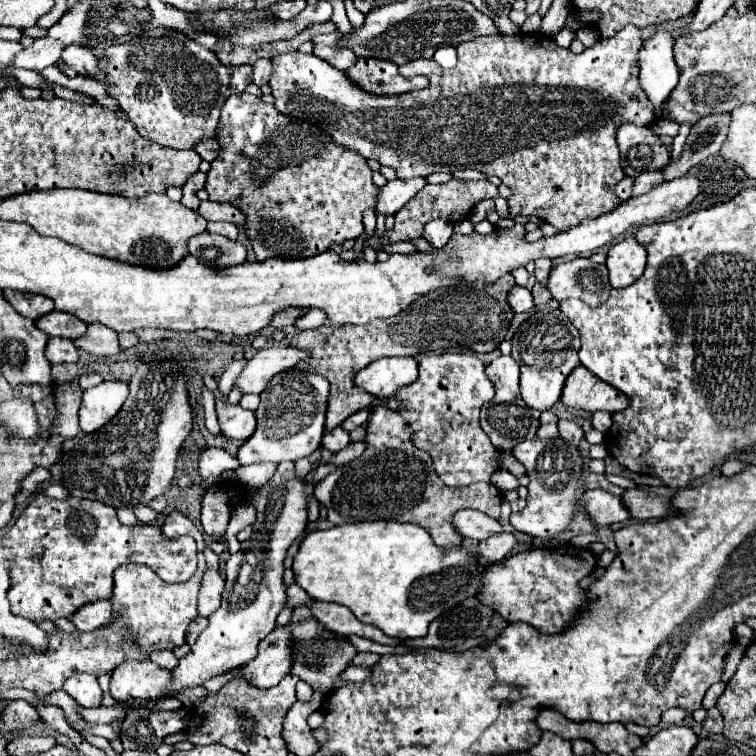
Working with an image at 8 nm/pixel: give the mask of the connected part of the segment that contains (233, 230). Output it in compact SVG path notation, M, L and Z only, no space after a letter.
M208 222L208 230L226 236L228 240L236 240L238 238L238 228L230 222Z

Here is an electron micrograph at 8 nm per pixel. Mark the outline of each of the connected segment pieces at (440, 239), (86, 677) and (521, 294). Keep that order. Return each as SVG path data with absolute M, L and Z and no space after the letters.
M432 220L432 222L426 224L422 236L424 236L434 248L442 248L442 246L450 240L452 232L454 232L454 228L452 228L450 222L446 222L446 220Z
M76 674L64 682L64 692L68 692L80 706L92 708L102 704L102 688L98 678L92 674Z
M514 286L508 294L508 304L512 308L514 314L520 314L520 312L528 312L534 302L532 302L532 294L528 288L522 288L522 286Z

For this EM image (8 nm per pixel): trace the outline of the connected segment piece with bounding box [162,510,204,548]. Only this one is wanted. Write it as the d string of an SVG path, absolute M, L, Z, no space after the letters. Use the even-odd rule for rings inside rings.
M172 512L166 516L166 522L162 526L162 532L168 536L180 536L180 534L188 534L192 538L200 538L200 548L204 548L204 538L198 532L198 528L182 514L182 512Z

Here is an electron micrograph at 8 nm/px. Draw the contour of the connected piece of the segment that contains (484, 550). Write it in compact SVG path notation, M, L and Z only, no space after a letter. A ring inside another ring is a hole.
M502 532L502 534L496 534L496 536L488 538L486 542L480 542L476 556L484 562L496 564L496 562L502 562L512 552L512 548L516 544L518 544L518 538L514 534Z

